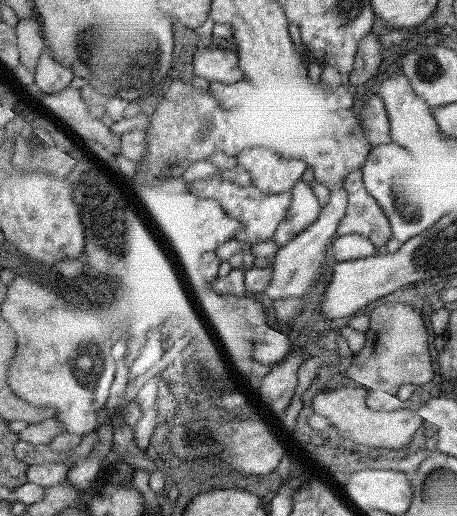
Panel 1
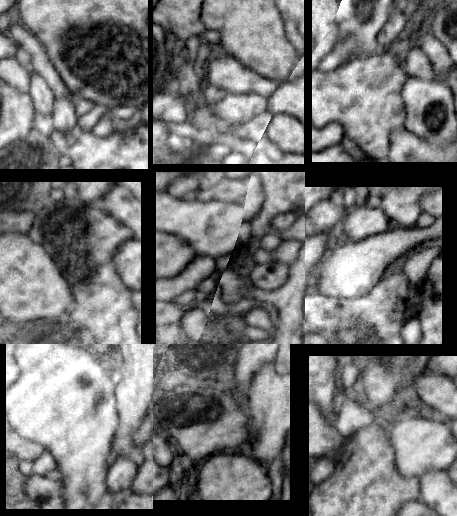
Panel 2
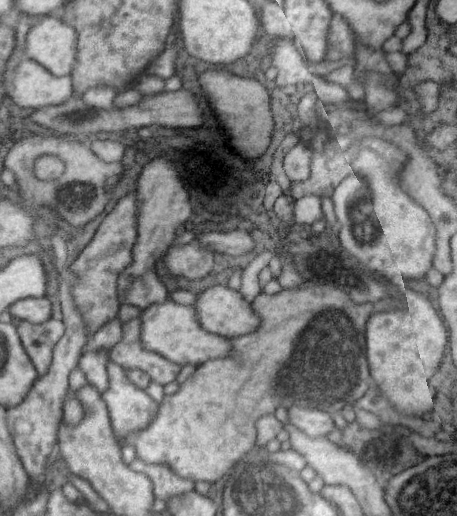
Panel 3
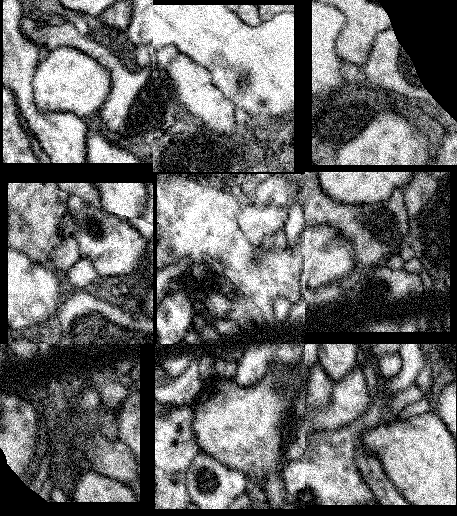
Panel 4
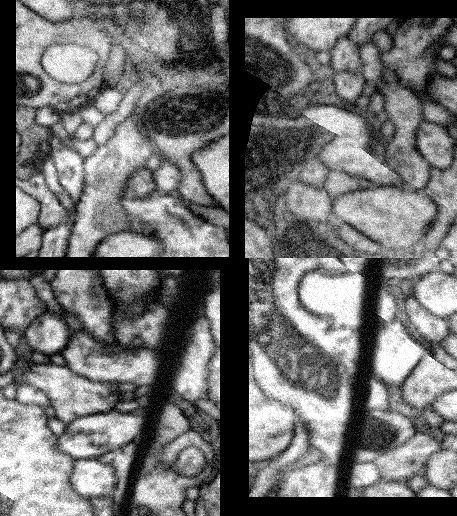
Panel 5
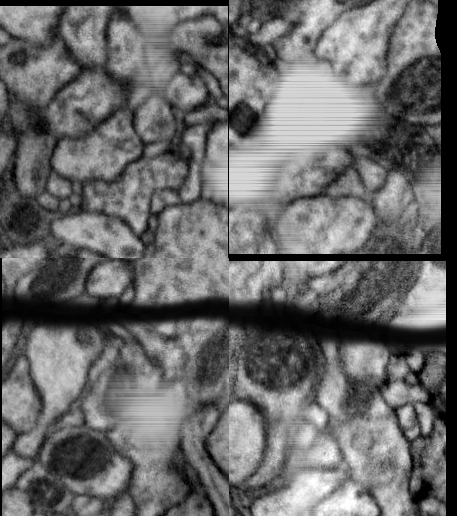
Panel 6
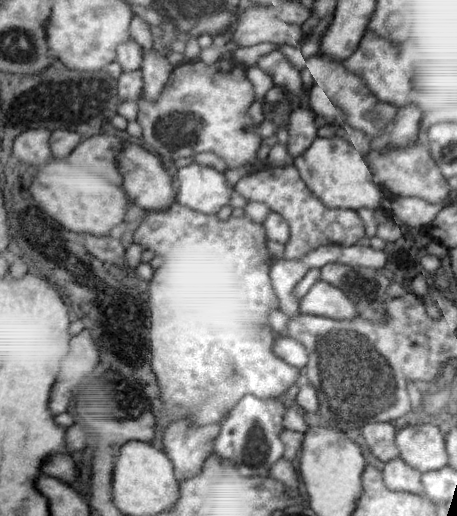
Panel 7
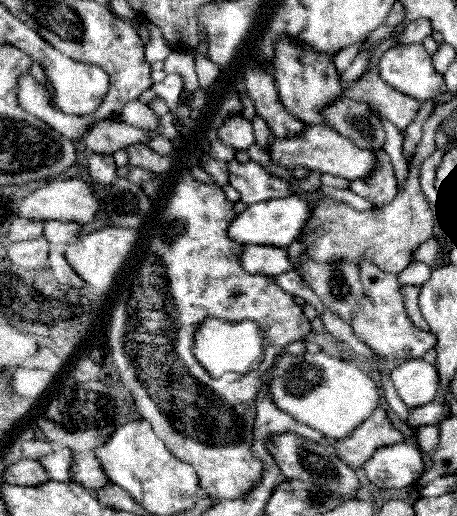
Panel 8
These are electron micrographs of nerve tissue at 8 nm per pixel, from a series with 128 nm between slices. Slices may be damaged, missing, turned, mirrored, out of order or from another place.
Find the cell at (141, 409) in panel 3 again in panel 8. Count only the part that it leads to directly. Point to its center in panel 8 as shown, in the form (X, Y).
(321, 150)

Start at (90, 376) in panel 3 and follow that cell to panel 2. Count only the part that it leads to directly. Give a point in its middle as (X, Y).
(322, 217)

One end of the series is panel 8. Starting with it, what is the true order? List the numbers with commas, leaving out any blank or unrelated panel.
8, 5, 6, 7, 4, 2, 1, 3

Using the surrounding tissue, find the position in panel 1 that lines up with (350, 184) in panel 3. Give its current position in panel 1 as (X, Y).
(99, 375)

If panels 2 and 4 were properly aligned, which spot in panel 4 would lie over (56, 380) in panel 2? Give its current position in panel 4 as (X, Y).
(286, 83)

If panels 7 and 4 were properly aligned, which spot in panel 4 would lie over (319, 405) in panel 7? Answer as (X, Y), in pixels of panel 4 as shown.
(94, 310)

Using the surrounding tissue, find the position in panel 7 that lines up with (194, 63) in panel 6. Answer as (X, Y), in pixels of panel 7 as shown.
(271, 84)

